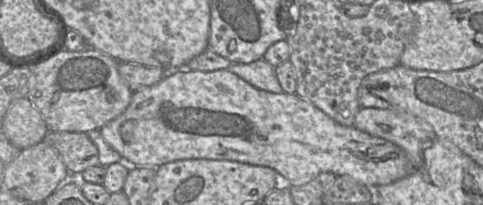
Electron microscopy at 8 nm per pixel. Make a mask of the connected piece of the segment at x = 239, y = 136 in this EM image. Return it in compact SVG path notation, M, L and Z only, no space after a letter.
M187 68L167 72L166 75L152 86L142 87L133 92L131 102L127 109L115 119L107 122L101 129L103 139L122 157L135 163L138 167L159 166L183 159L211 159L211 160L229 160L250 165L267 166L274 169L282 182L289 185L304 185L316 178L320 173L329 172L336 176L349 176L355 181L375 189L379 186L391 184L410 172L410 164L405 151L394 143L383 138L375 137L358 130L354 126L343 126L322 110L317 108L308 100L298 96L296 93L272 93L253 87L251 84L232 73L228 69L216 71L198 71Z

